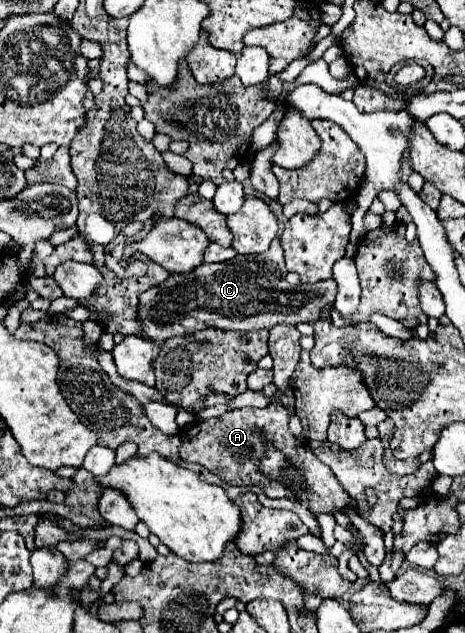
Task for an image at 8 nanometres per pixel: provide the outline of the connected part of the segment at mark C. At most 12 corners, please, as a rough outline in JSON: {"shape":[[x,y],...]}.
{"shape":[[275,239],[141,293],[139,335],[315,323],[337,283],[289,285]]}

